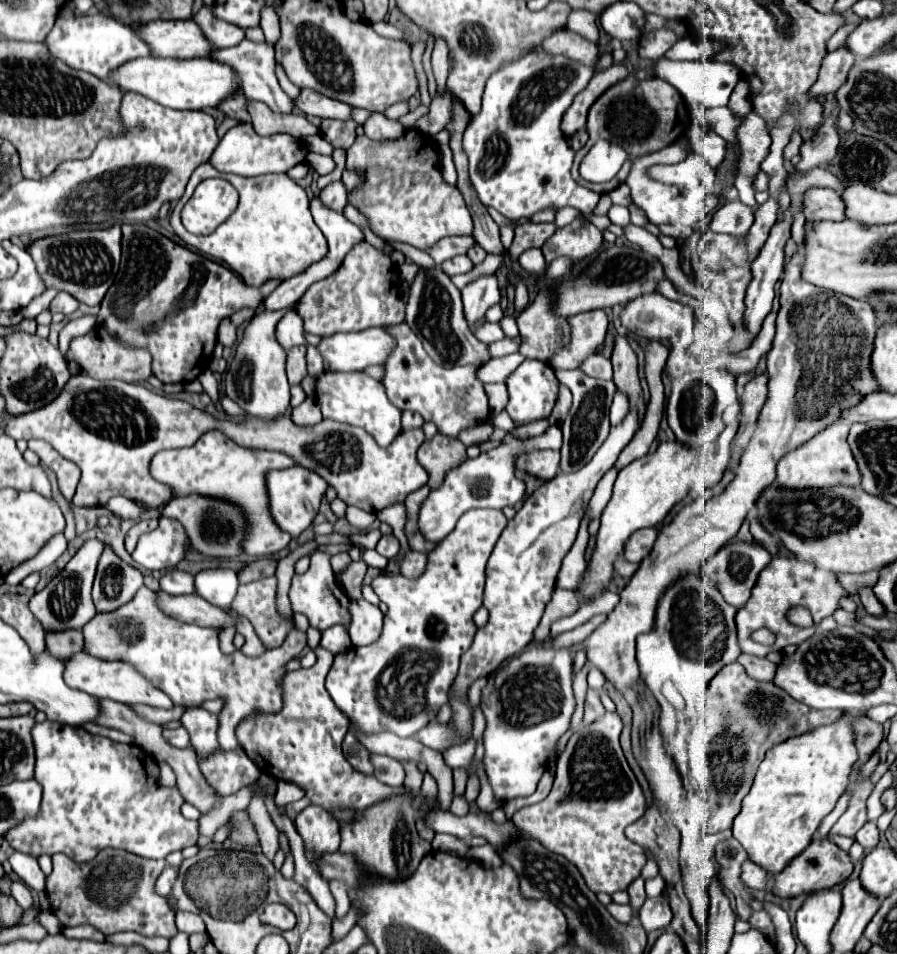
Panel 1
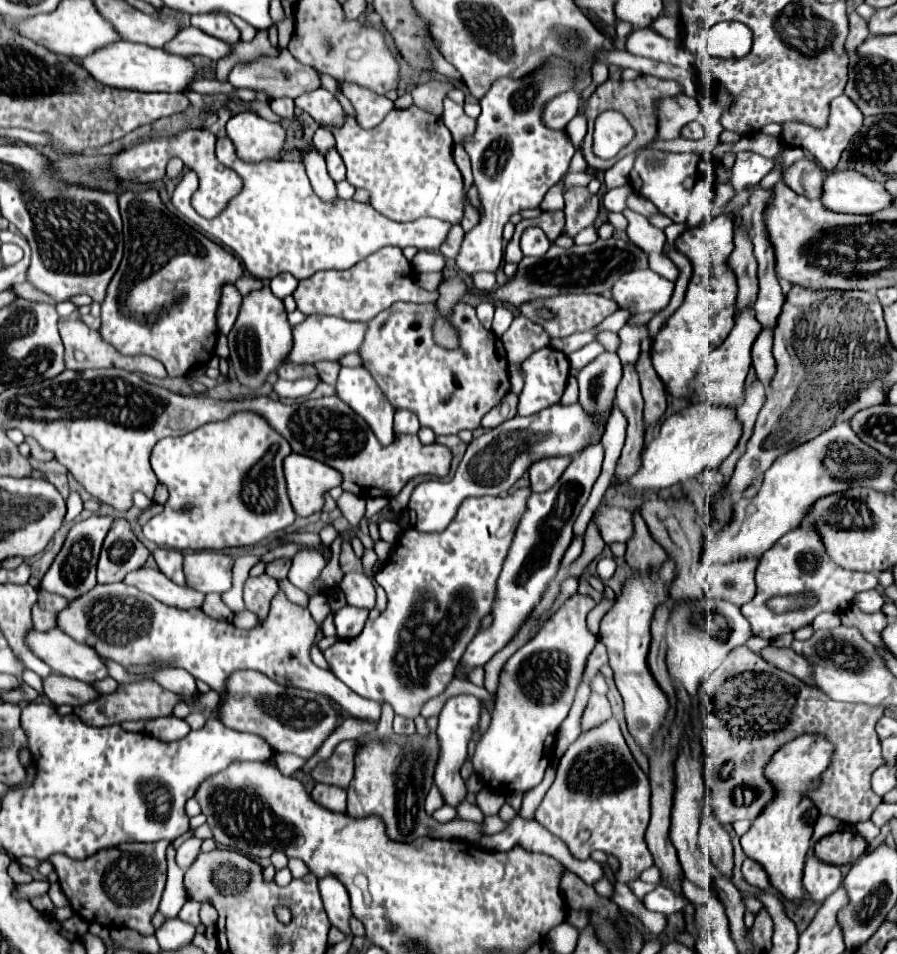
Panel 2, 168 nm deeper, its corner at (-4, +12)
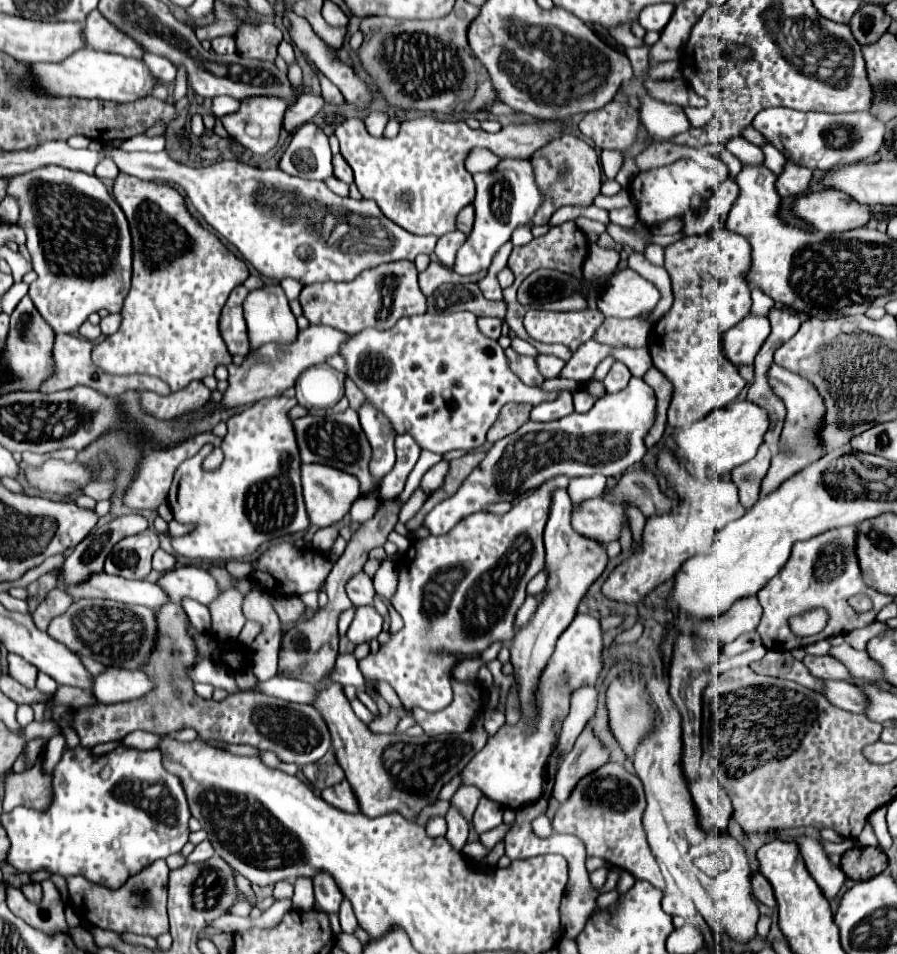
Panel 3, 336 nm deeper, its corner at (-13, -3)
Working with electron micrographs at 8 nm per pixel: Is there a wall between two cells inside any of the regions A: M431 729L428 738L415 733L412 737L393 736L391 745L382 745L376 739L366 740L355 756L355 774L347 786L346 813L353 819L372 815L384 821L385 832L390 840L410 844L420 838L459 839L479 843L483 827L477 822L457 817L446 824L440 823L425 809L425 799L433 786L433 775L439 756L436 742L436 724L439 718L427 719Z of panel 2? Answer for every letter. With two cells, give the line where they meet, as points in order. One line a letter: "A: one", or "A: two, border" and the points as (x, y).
A: one

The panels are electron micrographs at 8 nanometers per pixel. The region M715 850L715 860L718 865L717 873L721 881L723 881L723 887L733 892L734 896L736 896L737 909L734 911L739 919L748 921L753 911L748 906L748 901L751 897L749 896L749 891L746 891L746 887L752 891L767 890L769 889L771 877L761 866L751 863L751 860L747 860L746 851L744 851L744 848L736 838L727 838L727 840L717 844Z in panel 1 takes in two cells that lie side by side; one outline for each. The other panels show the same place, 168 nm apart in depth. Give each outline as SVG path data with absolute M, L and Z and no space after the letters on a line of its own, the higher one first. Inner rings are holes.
M727 838L723 842L716 845L715 860L718 865L717 873L723 881L723 887L736 896L735 913L741 920L748 921L752 916L750 909L749 891L747 892L741 876L741 867L745 860L747 860L746 851L742 848L740 842L736 838Z
M745 860L741 867L742 883L750 890L767 890L769 889L769 881L771 879L768 872L761 866L751 863L751 860Z

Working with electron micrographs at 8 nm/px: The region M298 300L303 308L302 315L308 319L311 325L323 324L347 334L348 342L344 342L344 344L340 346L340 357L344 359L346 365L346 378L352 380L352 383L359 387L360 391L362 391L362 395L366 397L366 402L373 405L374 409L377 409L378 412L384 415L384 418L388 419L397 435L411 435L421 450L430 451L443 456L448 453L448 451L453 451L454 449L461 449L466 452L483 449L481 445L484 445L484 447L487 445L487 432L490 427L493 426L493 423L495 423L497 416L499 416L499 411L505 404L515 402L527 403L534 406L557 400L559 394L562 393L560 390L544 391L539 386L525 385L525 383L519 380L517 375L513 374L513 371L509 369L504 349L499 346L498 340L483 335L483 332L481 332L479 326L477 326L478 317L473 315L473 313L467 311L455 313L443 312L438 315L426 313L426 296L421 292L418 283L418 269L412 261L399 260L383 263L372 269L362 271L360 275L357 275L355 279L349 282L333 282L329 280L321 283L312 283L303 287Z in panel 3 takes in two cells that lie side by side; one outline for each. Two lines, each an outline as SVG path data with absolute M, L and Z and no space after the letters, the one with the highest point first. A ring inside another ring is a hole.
M406 260L377 265L349 282L312 283L303 287L298 300L303 308L302 315L311 325L333 327L347 336L367 328L388 330L399 319L424 315L427 311L426 296L418 283L418 269L414 262Z
M455 312L432 315L425 313L424 315L415 315L413 317L402 318L397 321L394 327L388 330L378 330L367 328L355 335L348 336L348 342L344 342L340 346L340 357L344 359L346 365L346 378L352 380L354 385L359 387L362 391L362 395L365 395L366 402L373 405L374 409L381 412L384 418L387 418L391 427L395 430L397 435L411 435L415 439L417 445L421 450L430 451L438 455L445 455L448 451L463 450L466 452L472 452L474 450L483 449L481 445L487 445L486 436L490 427L495 423L499 411L505 404L510 402L515 403L527 403L531 406L538 405L540 403L550 402L557 400L560 390L544 391L539 386L525 385L517 375L513 374L513 371L509 369L507 357L505 357L504 349L499 346L498 340L491 339L483 335L483 332L477 326L477 316L471 312Z

